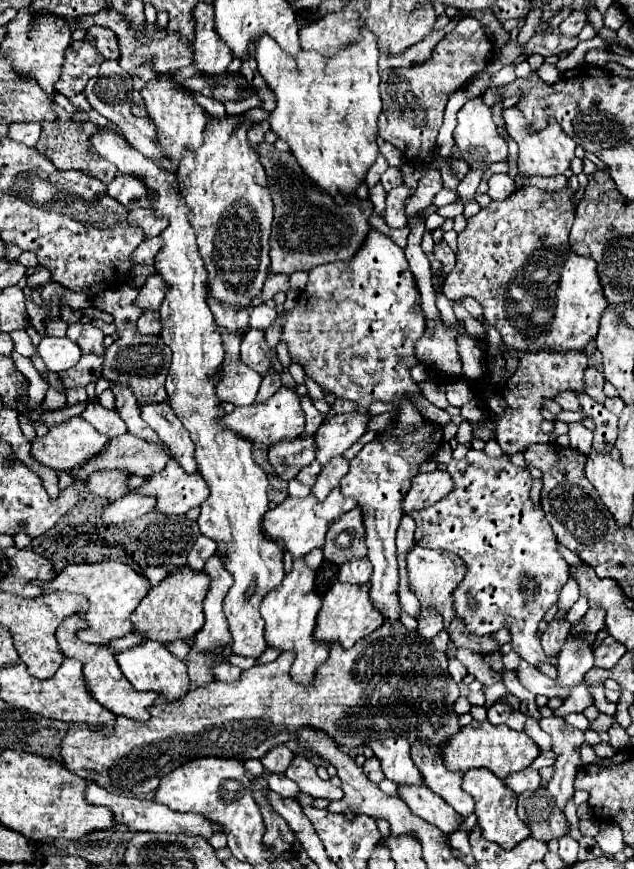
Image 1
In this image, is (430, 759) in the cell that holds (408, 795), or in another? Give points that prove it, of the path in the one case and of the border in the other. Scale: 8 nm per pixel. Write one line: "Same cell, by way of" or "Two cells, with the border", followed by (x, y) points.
Two cells, with the border (425, 785), (465, 819)

